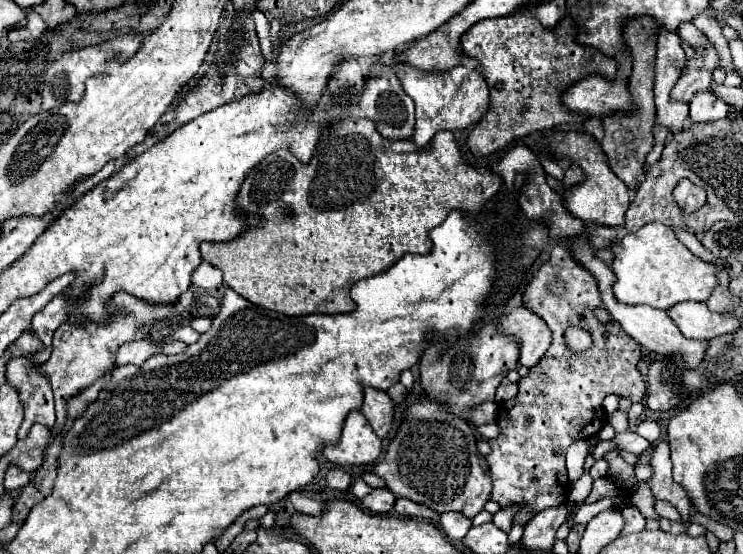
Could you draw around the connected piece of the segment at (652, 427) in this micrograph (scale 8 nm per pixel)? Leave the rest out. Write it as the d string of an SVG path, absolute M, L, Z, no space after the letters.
M645 420L645 422L641 422L641 424L637 426L637 434L643 436L643 438L647 438L647 440L653 444L653 442L659 440L661 430L659 430L659 424L657 424L657 422L653 422L653 420Z

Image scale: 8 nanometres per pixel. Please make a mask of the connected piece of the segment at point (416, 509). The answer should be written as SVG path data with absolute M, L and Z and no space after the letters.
M397 498L395 506L393 506L393 512L399 514L399 516L409 516L409 518L425 518L433 524L439 522L437 512L433 512L431 508L427 508L423 504L415 504L413 500L407 500L407 498Z

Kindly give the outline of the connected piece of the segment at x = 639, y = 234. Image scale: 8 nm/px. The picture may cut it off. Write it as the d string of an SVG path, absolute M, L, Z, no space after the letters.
M651 222L633 234L627 234L619 246L613 246L615 260L611 264L617 282L613 286L615 298L625 304L649 304L653 308L671 308L683 300L707 300L717 286L721 264L709 264L693 256L675 232L661 224Z

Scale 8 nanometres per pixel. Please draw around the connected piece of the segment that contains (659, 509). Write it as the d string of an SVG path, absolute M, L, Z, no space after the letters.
M657 500L655 502L655 512L661 516L661 518L669 518L669 520L681 520L681 514L677 512L677 508L675 506L671 506L669 502L661 502L661 500Z

